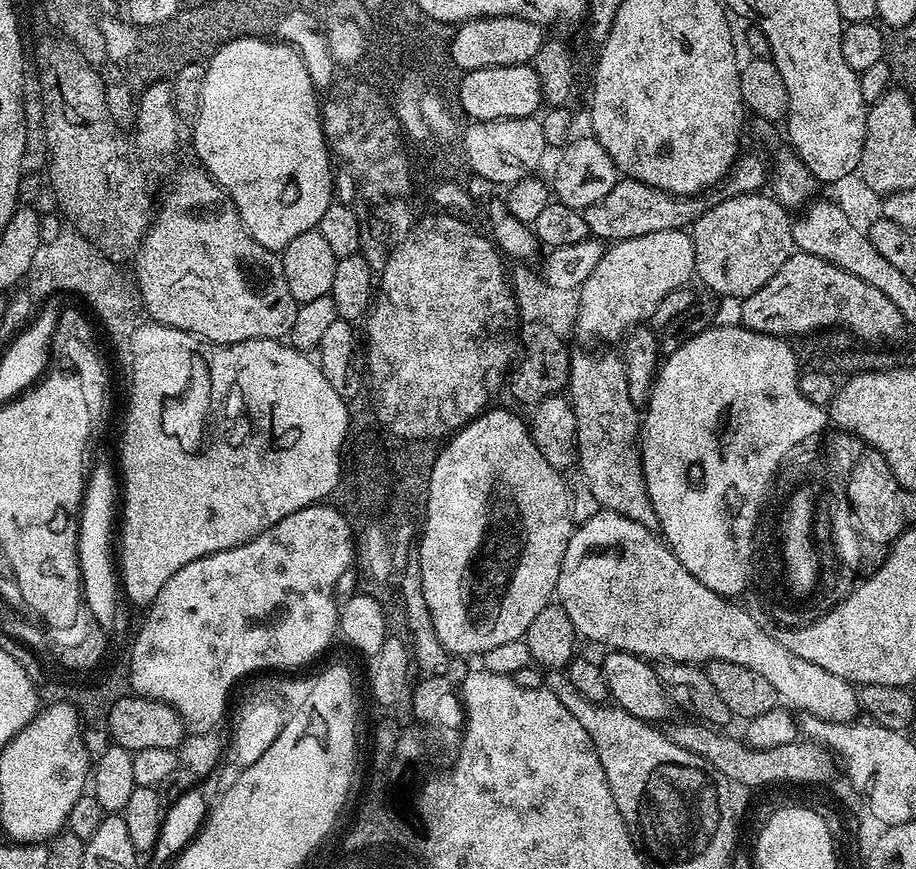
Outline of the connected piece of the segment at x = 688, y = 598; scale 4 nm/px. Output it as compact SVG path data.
M601 510L598 514L594 514L594 518L590 518L590 522L582 522L573 531L570 542L566 546L566 554L562 558L562 570L558 574L554 596L566 610L566 614L570 614L570 622L574 622L577 633L583 639L585 636L586 639L593 640L596 644L605 644L605 649L617 652L633 652L635 656L643 656L649 662L673 660L674 662L697 666L707 666L712 660L734 662L741 666L750 667L755 673L762 674L771 683L777 697L785 705L795 709L797 713L817 716L826 722L842 722L843 724L851 724L861 715L860 697L857 689L848 680L838 678L838 674L830 674L826 670L822 670L822 666L814 666L814 662L806 662L806 658L798 658L795 647L783 644L778 638L770 638L770 634L766 634L766 630L762 630L762 626L758 626L758 622L754 622L754 618L750 618L747 607L740 605L739 608L736 602L733 602L729 597L714 594L714 590L702 586L702 582L698 582L698 578L694 578L694 574L690 574L690 570L686 570L682 566L682 562L678 562L678 558L673 554L672 549L664 543L663 539L653 529L642 526L622 514Z

